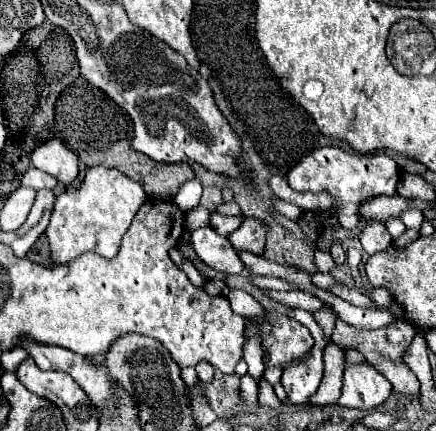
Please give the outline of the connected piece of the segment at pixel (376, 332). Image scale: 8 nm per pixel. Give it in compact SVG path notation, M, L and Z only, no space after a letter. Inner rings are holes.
M338 318L332 333L332 341L343 349L356 347L392 383L392 387L396 391L416 395L420 391L420 383L418 383L416 375L410 371L410 367L404 363L404 353L412 345L414 333L416 333L414 327L410 323L406 323L406 319L398 319L398 321L394 321L394 323L386 325L386 327L380 327L380 329L357 330Z

